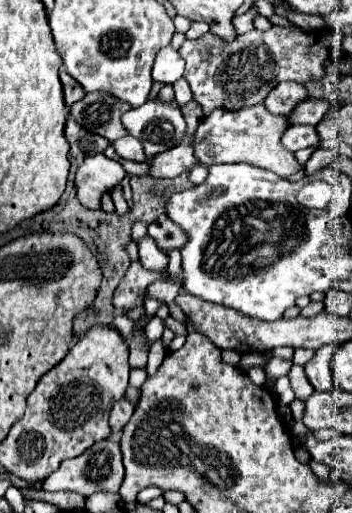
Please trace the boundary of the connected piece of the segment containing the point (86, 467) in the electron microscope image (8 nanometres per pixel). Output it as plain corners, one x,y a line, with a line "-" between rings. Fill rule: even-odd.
106,439
100,443
94,443
94,447
90,447
82,455
62,461
58,471
54,471
42,483
42,489
44,491
74,491
88,497
98,491
118,491
122,485
122,479
124,479
124,467
122,467
120,445
114,439

